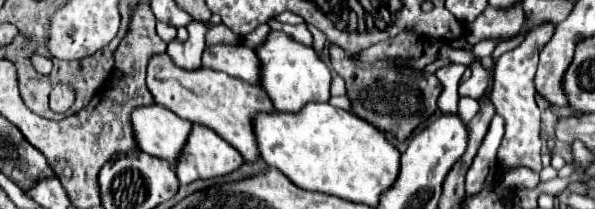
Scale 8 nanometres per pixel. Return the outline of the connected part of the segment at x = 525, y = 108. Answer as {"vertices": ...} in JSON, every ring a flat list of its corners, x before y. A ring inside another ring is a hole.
{"vertices":[[544,23,534,27,526,39,512,51,504,53,496,65,494,65,494,91,492,91,492,103,496,107,496,113,506,119,506,133,498,149,498,165,502,169,512,167,528,167,536,173,542,169,540,161,540,109,536,105,536,87,534,87,534,73,538,65,538,53,550,41,550,35,554,33,552,23]]}

